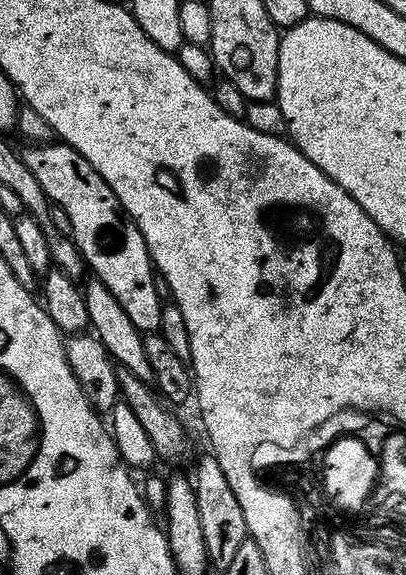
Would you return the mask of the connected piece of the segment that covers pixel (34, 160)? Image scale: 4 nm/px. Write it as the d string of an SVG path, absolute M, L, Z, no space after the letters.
M44 143L23 150L26 167L34 171L34 179L38 179L49 202L66 211L66 219L70 219L70 236L91 276L100 280L118 299L127 318L142 334L157 332L164 305L154 291L157 272L152 256L148 254L146 239L142 239L142 231L138 231L122 203L118 203L118 195L110 191L110 183L106 183L90 163L86 163L81 153L63 143L52 144Z

